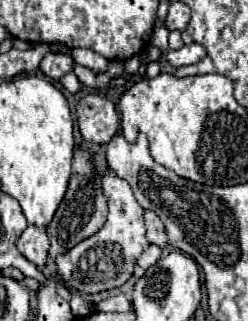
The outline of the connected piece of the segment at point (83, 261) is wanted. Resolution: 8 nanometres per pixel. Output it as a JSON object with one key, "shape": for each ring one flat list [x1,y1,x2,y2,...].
{"shape":[[111,171,103,173,103,187,109,199,109,217,105,225,89,239,83,239,67,251,65,255,59,255,55,259,57,273,67,283,71,291,79,293,101,293,107,289,121,287,135,269,137,257,149,247,149,241,145,237,145,223,143,223,143,207,137,203,129,183,121,177,117,177]]}

